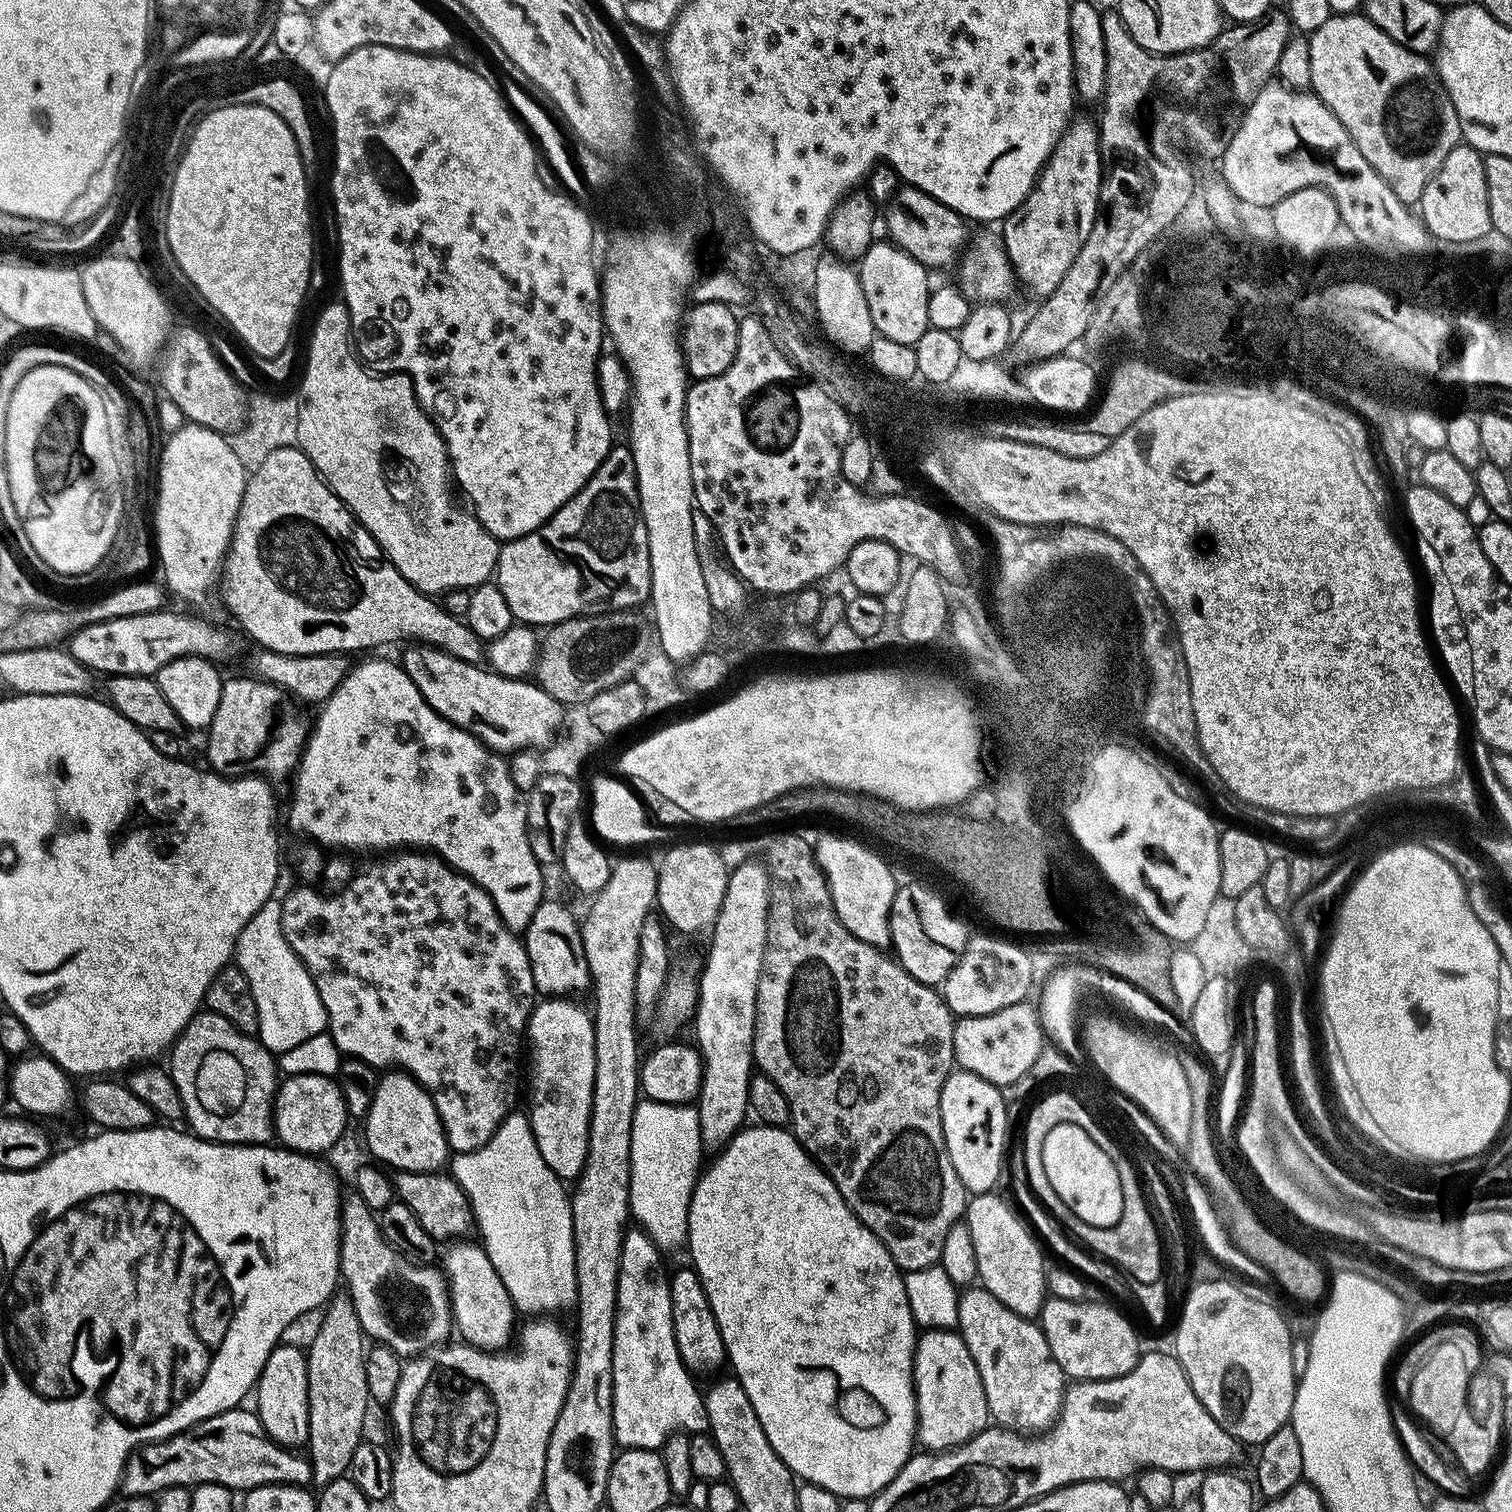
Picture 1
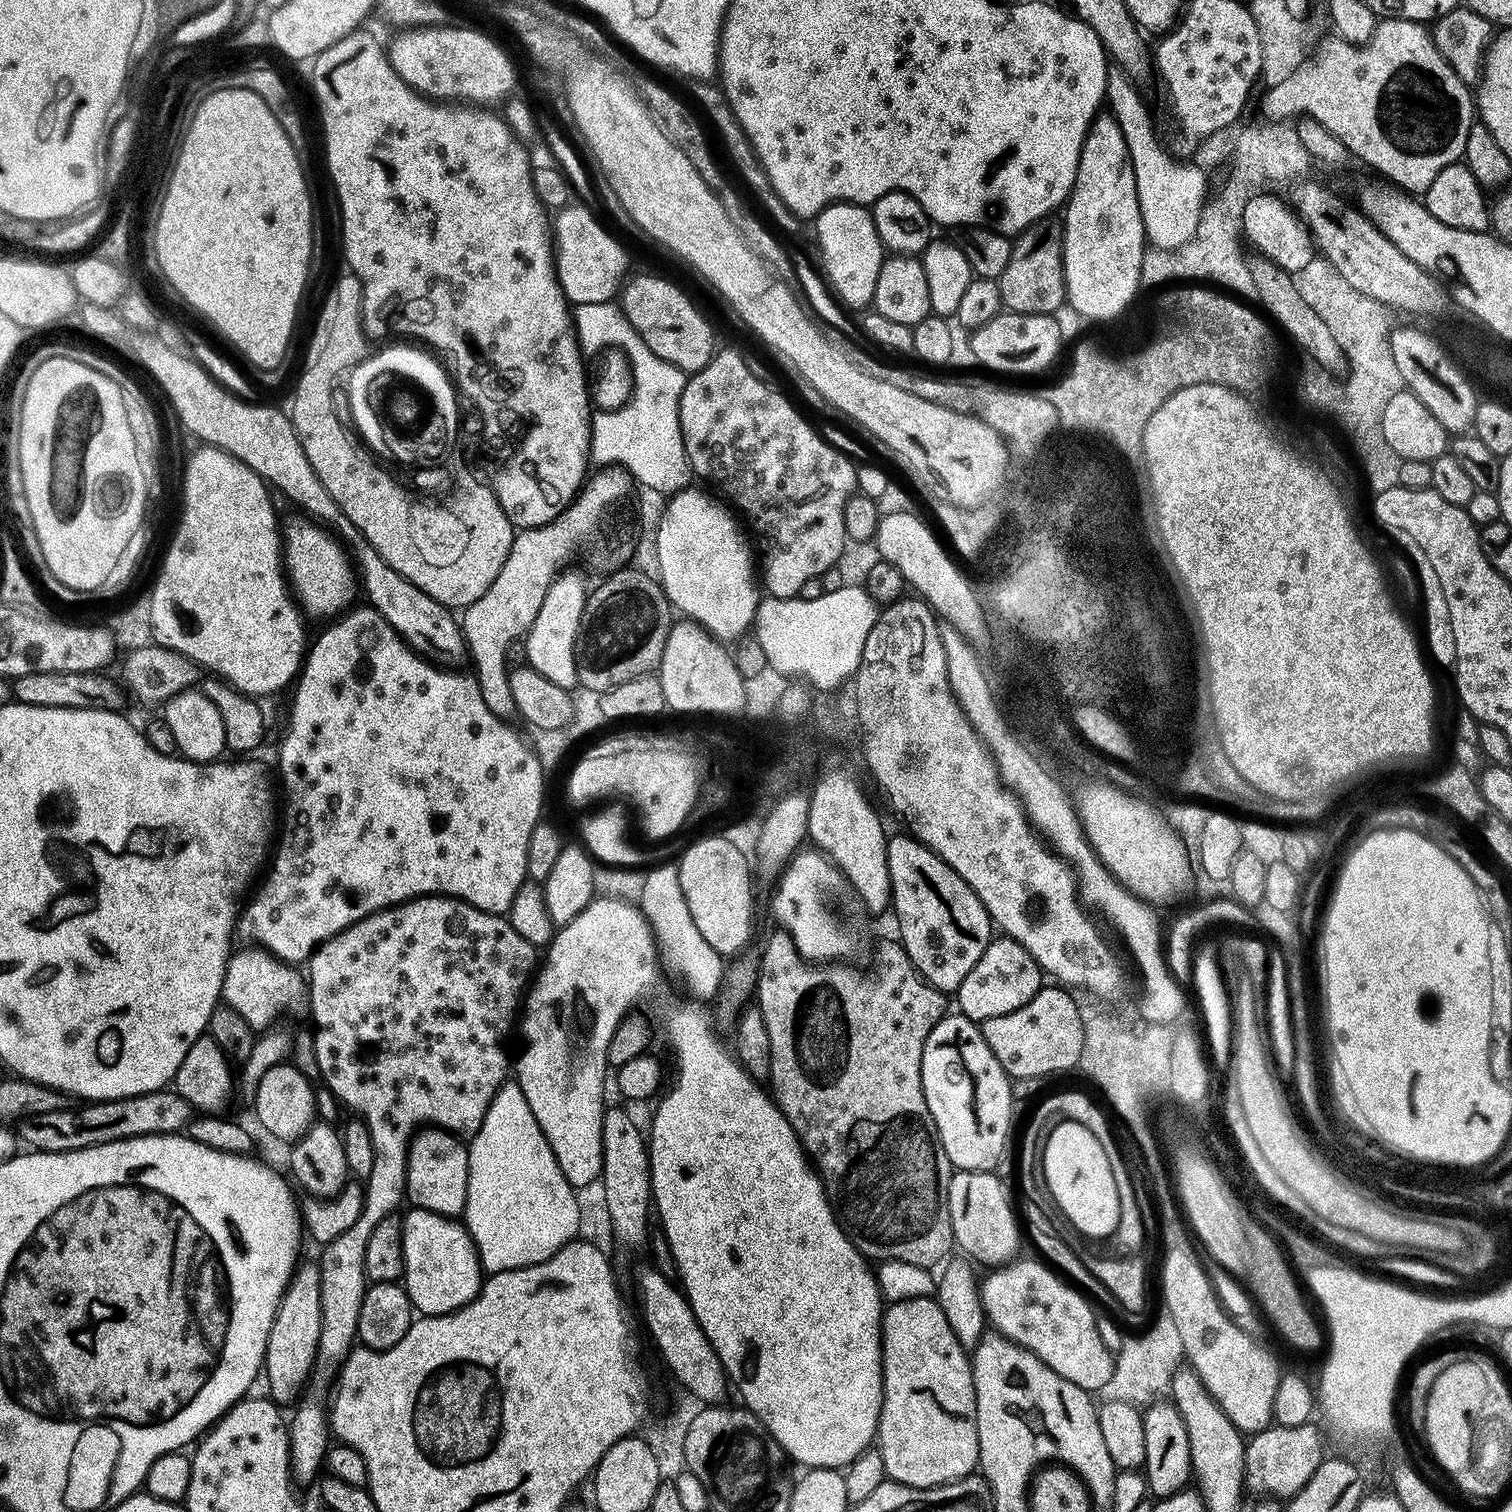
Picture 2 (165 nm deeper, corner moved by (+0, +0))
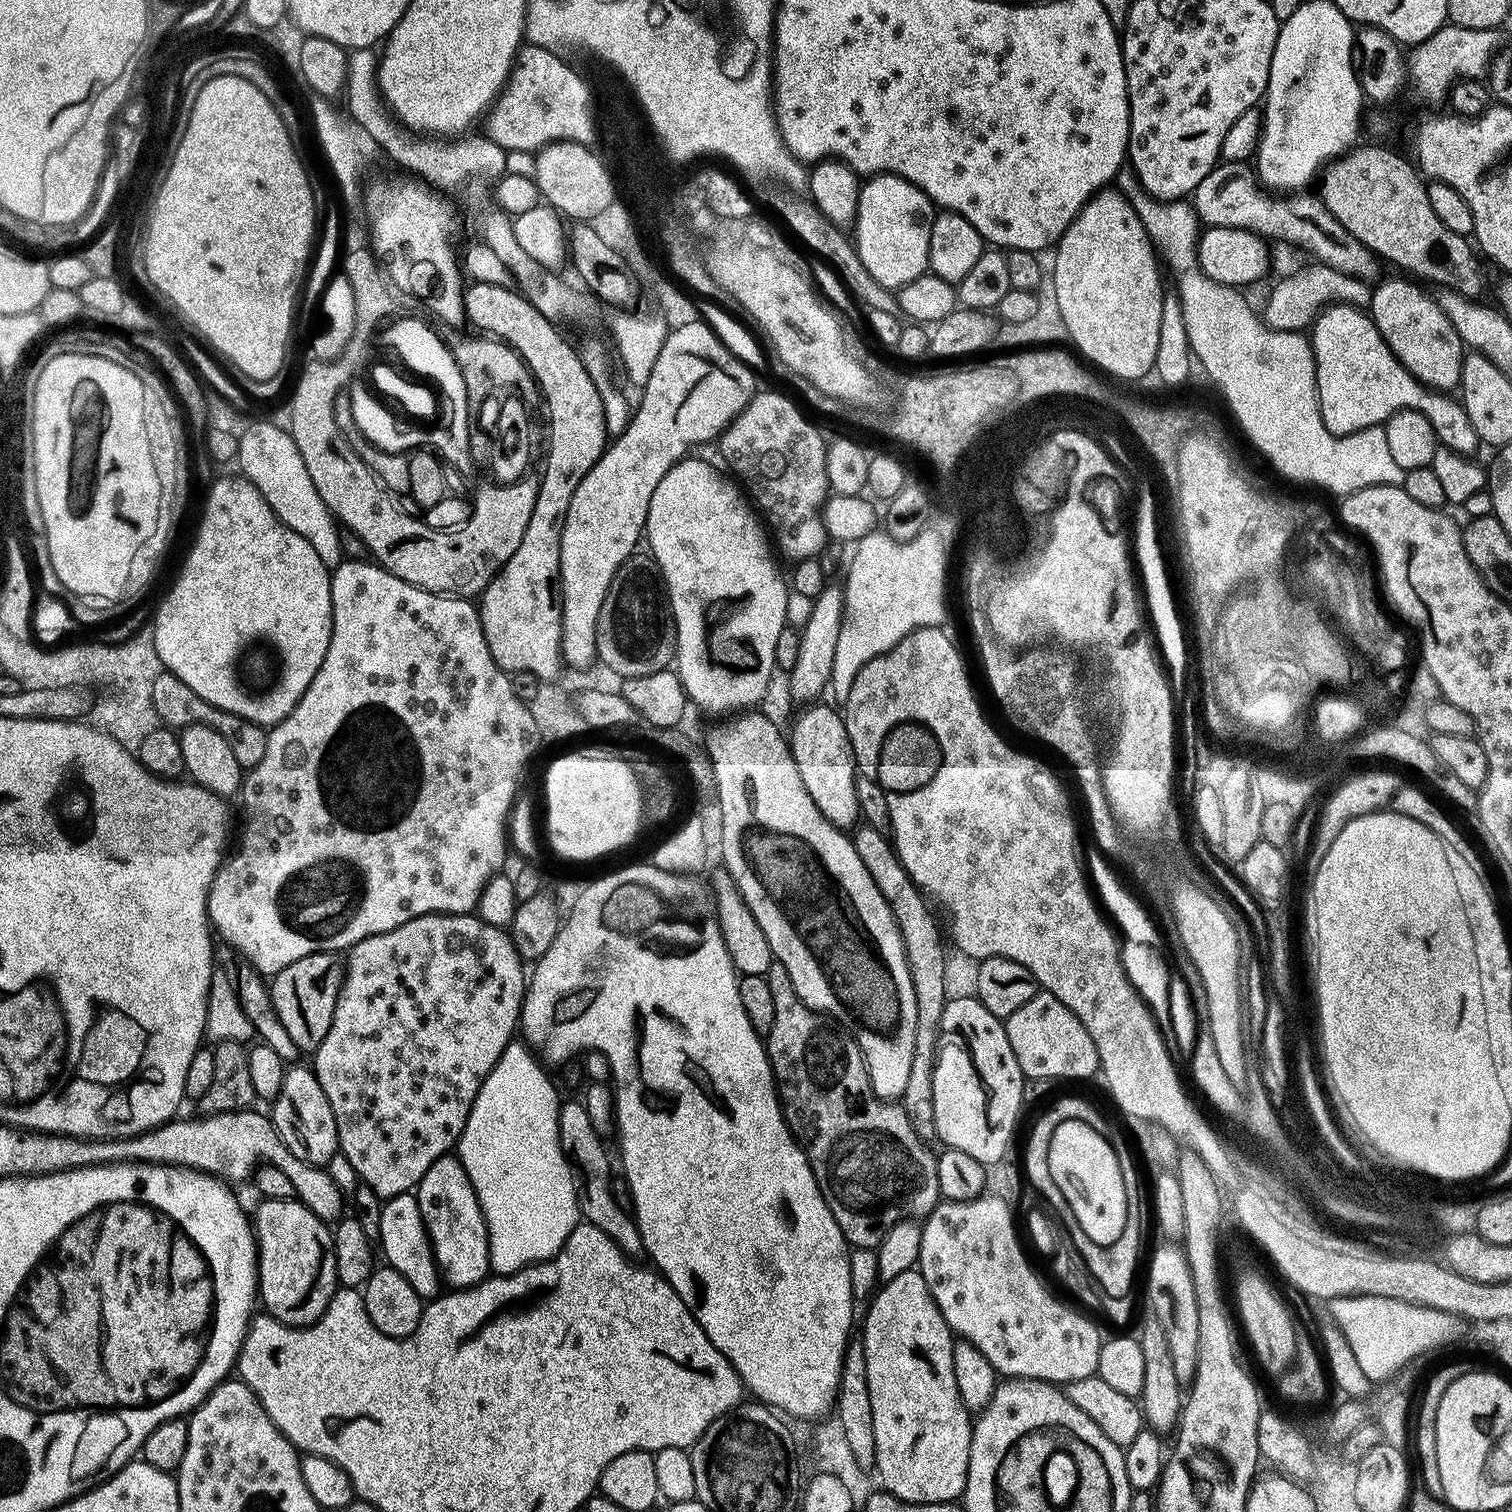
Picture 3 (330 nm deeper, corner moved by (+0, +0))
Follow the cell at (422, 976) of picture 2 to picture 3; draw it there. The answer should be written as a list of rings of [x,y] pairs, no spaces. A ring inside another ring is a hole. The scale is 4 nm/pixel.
[[[431,912],[418,918],[410,918],[410,922],[394,926],[394,930],[362,938],[362,942],[347,949],[344,981],[340,987],[338,1002],[334,1006],[334,1018],[330,1022],[330,1030],[326,1030],[326,1038],[322,1038],[322,1042],[316,1047],[314,1071],[330,1102],[330,1110],[334,1110],[339,1152],[350,1160],[350,1165],[359,1176],[359,1183],[370,1186],[370,1190],[374,1190],[381,1201],[403,1192],[412,1192],[426,1170],[430,1170],[430,1166],[434,1166],[438,1158],[449,1155],[459,1145],[460,1135],[466,1126],[466,1118],[470,1118],[470,1110],[474,1106],[481,1080],[488,1077],[490,1070],[494,1070],[506,1046],[513,1043],[515,1036],[512,1035],[515,1032],[517,1035],[525,991],[526,964],[512,944],[511,935],[503,928],[488,924],[476,914]]]

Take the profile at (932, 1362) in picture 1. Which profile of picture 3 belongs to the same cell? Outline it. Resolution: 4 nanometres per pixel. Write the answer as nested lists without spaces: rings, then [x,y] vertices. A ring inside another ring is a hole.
[[[918,1270],[883,1281],[868,1302],[862,1339],[866,1354],[866,1386],[870,1386],[870,1411],[874,1414],[874,1467],[880,1472],[879,1483],[907,1504],[959,1501],[968,1477],[974,1420],[958,1394],[958,1378],[954,1378],[952,1327],[946,1318],[942,1318],[942,1310],[938,1310],[930,1286],[926,1286],[926,1278],[922,1278]]]

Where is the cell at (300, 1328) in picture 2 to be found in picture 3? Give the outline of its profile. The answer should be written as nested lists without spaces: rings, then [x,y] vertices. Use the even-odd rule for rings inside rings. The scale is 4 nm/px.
[[[261,1199],[251,1217],[256,1237],[258,1300],[263,1311],[292,1328],[318,1322],[338,1287],[333,1229],[297,1199]]]

